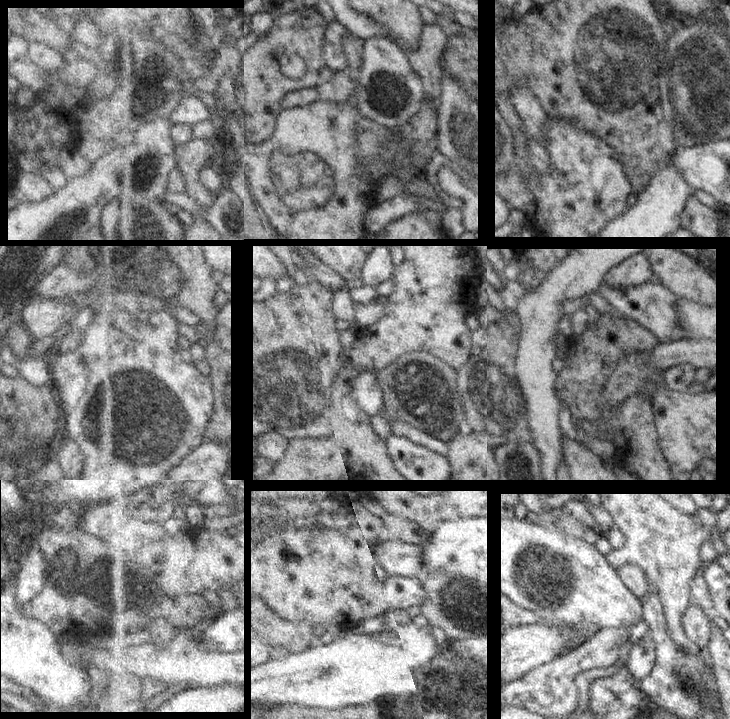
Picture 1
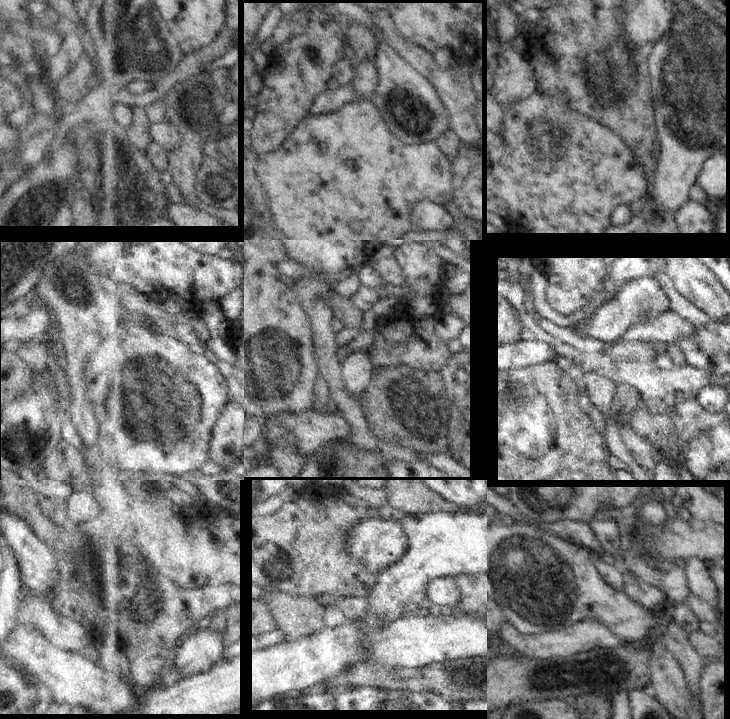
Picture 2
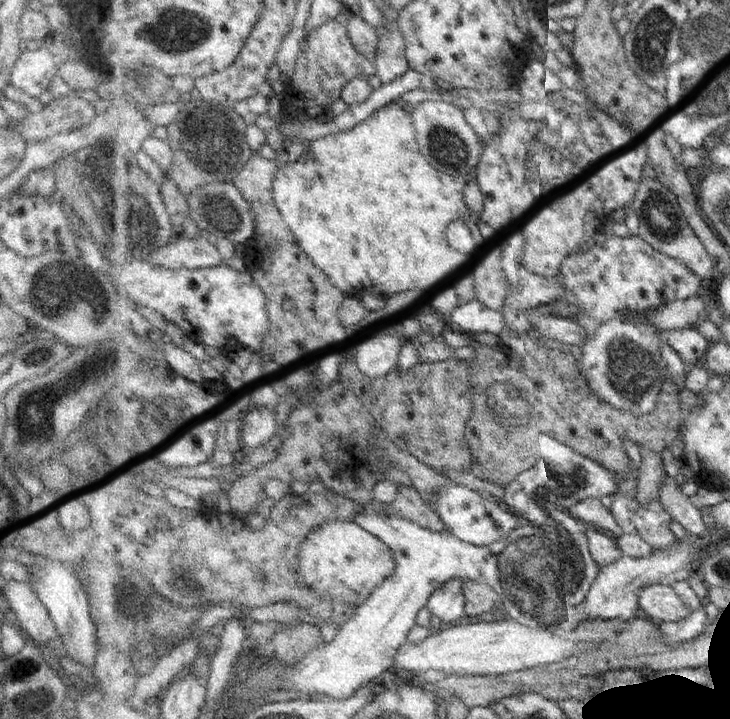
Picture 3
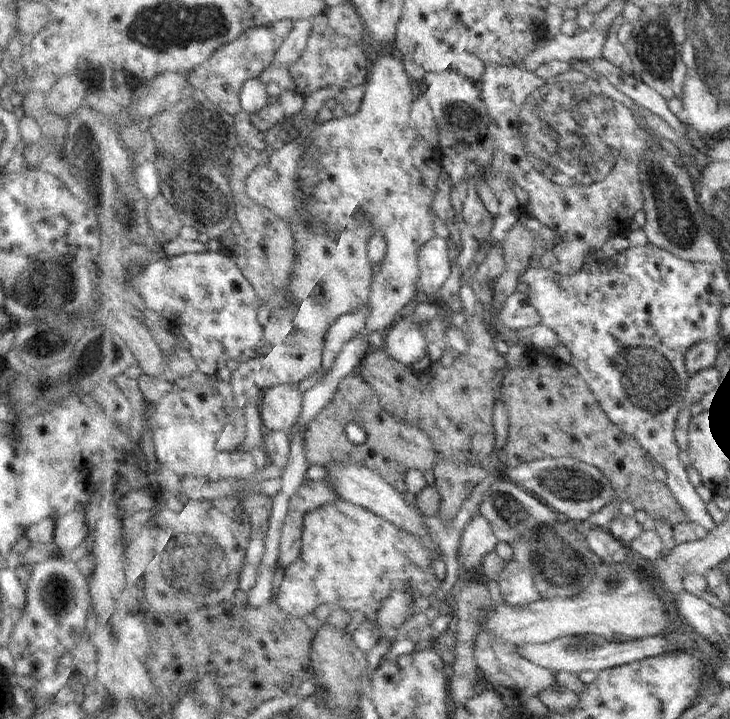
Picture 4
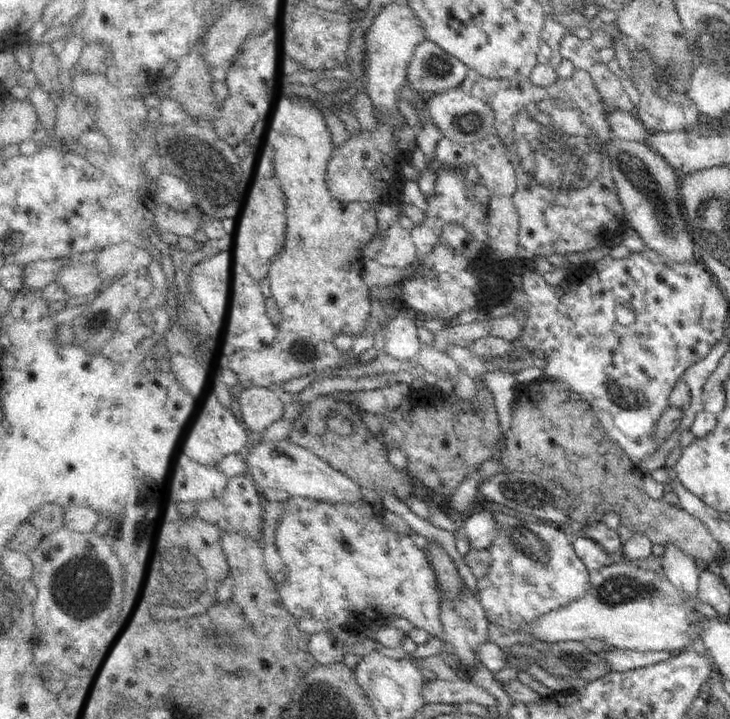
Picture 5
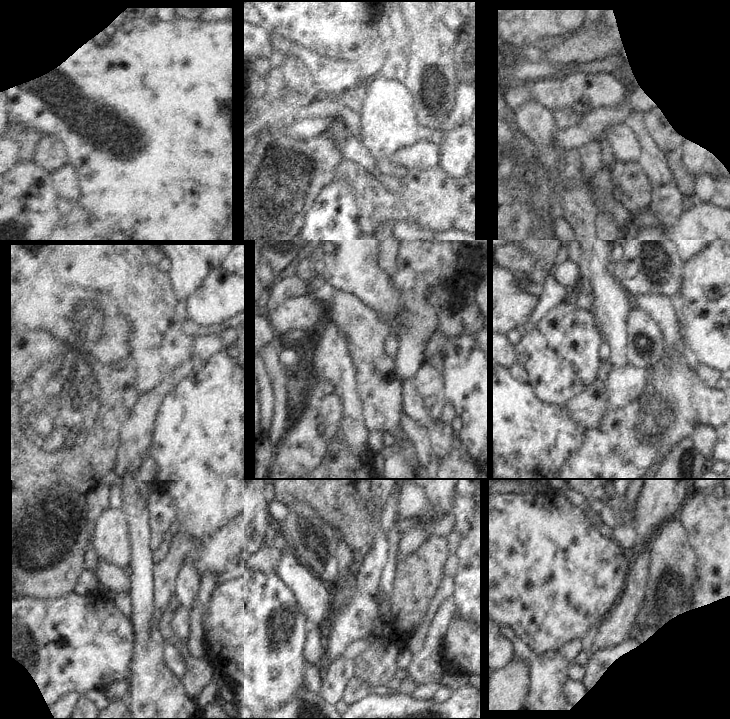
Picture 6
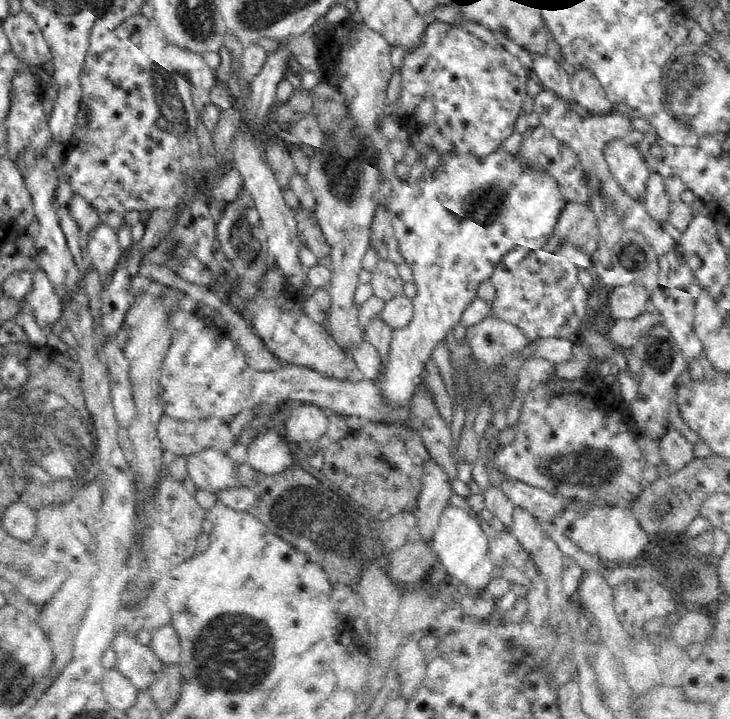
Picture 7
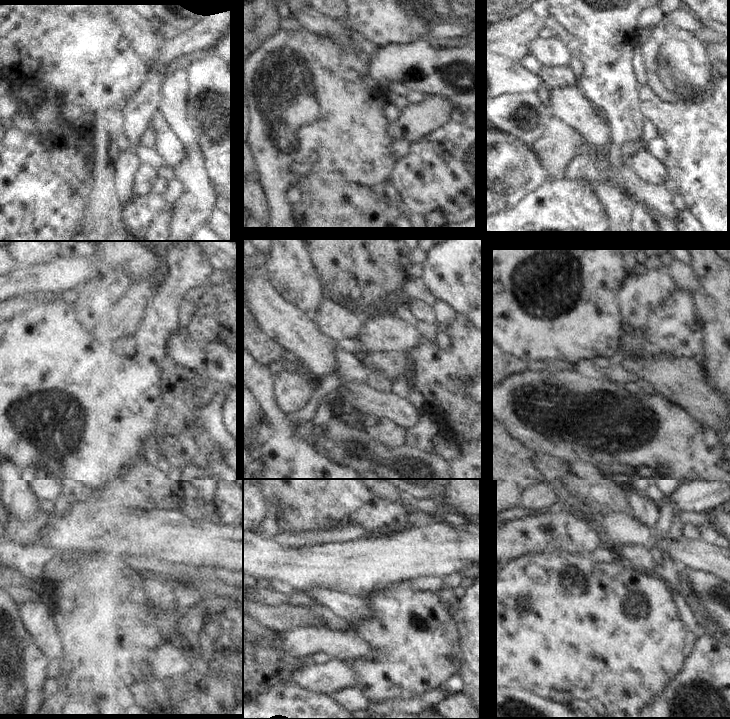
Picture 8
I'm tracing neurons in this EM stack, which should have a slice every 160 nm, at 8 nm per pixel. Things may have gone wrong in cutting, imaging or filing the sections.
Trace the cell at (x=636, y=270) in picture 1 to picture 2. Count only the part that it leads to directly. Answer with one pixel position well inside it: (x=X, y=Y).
(x=641, y=295)

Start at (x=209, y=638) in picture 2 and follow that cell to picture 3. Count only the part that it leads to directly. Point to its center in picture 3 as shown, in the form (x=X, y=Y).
(x=184, y=703)

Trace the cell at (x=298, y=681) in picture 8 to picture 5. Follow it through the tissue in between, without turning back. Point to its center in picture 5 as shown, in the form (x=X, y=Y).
(x=394, y=687)

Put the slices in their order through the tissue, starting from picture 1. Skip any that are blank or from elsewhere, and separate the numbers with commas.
1, 2, 3, 4, 5, 6, 7, 8

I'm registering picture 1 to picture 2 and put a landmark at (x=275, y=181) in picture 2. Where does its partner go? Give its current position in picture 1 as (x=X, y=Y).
(x=267, y=165)

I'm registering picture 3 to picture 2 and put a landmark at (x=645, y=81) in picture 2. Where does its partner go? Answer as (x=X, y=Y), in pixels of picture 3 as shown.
(x=659, y=90)

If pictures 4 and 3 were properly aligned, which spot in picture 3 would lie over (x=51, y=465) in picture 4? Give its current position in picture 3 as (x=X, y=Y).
(x=67, y=476)

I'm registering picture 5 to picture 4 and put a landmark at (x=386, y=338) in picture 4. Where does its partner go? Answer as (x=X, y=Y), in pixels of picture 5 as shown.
(x=368, y=348)

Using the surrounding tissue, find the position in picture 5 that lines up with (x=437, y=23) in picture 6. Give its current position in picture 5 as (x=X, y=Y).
(x=130, y=115)

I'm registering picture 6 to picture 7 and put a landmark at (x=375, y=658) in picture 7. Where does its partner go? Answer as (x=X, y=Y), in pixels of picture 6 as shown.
(x=258, y=72)

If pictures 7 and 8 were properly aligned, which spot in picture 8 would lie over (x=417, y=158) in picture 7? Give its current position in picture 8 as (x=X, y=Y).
(x=581, y=358)

